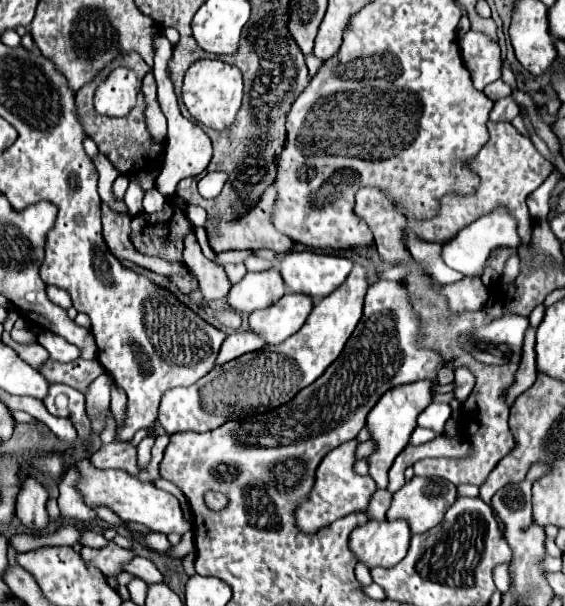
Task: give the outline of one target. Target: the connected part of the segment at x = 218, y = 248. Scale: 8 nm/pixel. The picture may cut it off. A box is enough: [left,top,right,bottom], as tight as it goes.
[205,186,295,254]

